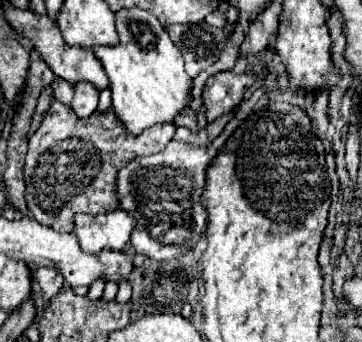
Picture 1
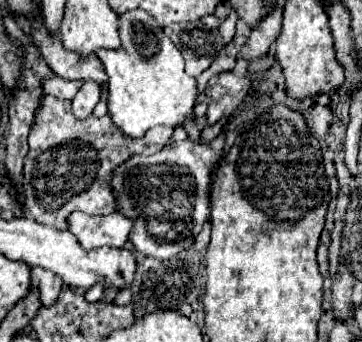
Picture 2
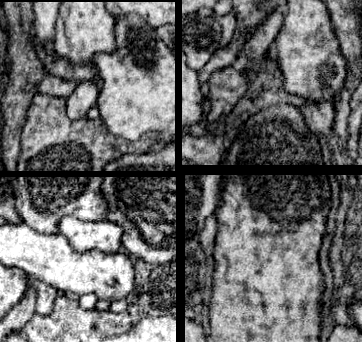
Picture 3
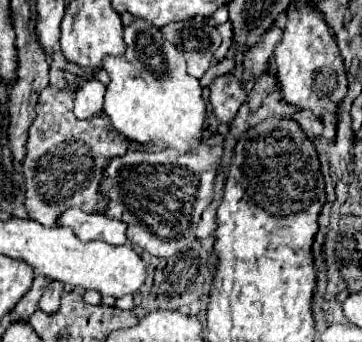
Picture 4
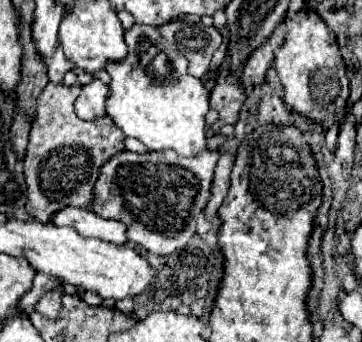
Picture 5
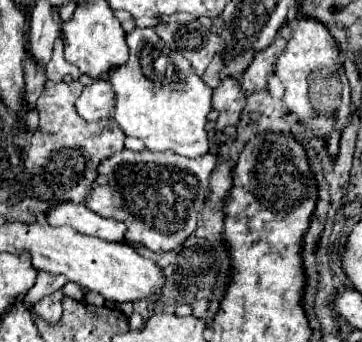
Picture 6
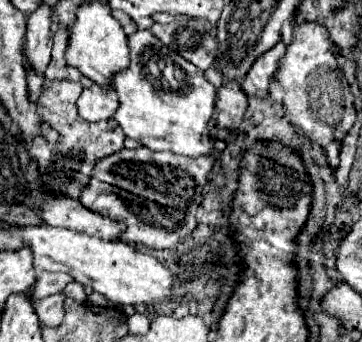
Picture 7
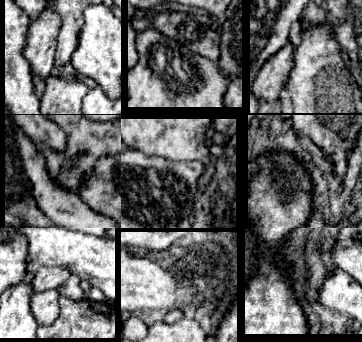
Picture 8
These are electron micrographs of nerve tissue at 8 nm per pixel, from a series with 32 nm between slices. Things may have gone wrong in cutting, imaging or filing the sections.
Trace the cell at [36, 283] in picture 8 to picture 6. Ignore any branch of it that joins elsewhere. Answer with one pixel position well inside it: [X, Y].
[46, 284]

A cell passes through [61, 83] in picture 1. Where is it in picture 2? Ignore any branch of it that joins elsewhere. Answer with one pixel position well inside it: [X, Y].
[57, 86]

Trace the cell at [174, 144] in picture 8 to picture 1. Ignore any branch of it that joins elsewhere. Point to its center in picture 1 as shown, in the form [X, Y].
[149, 87]

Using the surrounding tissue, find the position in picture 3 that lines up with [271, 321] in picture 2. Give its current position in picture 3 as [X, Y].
[275, 324]

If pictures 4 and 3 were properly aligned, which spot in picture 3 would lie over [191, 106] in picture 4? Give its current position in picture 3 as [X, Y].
[192, 99]

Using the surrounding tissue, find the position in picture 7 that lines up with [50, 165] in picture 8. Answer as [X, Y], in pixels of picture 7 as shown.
[45, 164]

